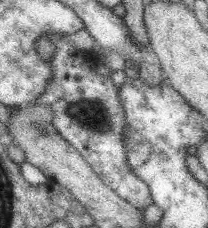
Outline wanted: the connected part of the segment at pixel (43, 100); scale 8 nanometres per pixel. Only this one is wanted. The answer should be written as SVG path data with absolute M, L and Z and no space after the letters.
M57 40L56 50L53 57L50 58L50 68L53 75L50 77L46 92L41 94L35 102L30 102L30 105L45 104L51 108L53 112L53 126L56 127L56 132L64 138L65 141L72 146L83 158L86 163L92 168L92 171L107 184L120 199L126 200L136 209L144 210L154 204L148 184L138 179L132 169L126 163L126 145L124 145L124 129L127 125L127 120L124 114L124 109L121 108L118 91L118 78L115 76L105 76L95 73L90 69L92 64L101 63L100 54L94 52L86 52L76 48L74 44L67 40Z

